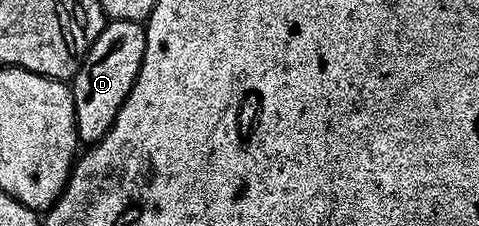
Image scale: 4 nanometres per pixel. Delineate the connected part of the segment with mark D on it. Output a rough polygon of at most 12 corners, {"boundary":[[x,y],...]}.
{"boundary":[[112,19],[70,80],[81,144],[137,83],[146,30]]}

